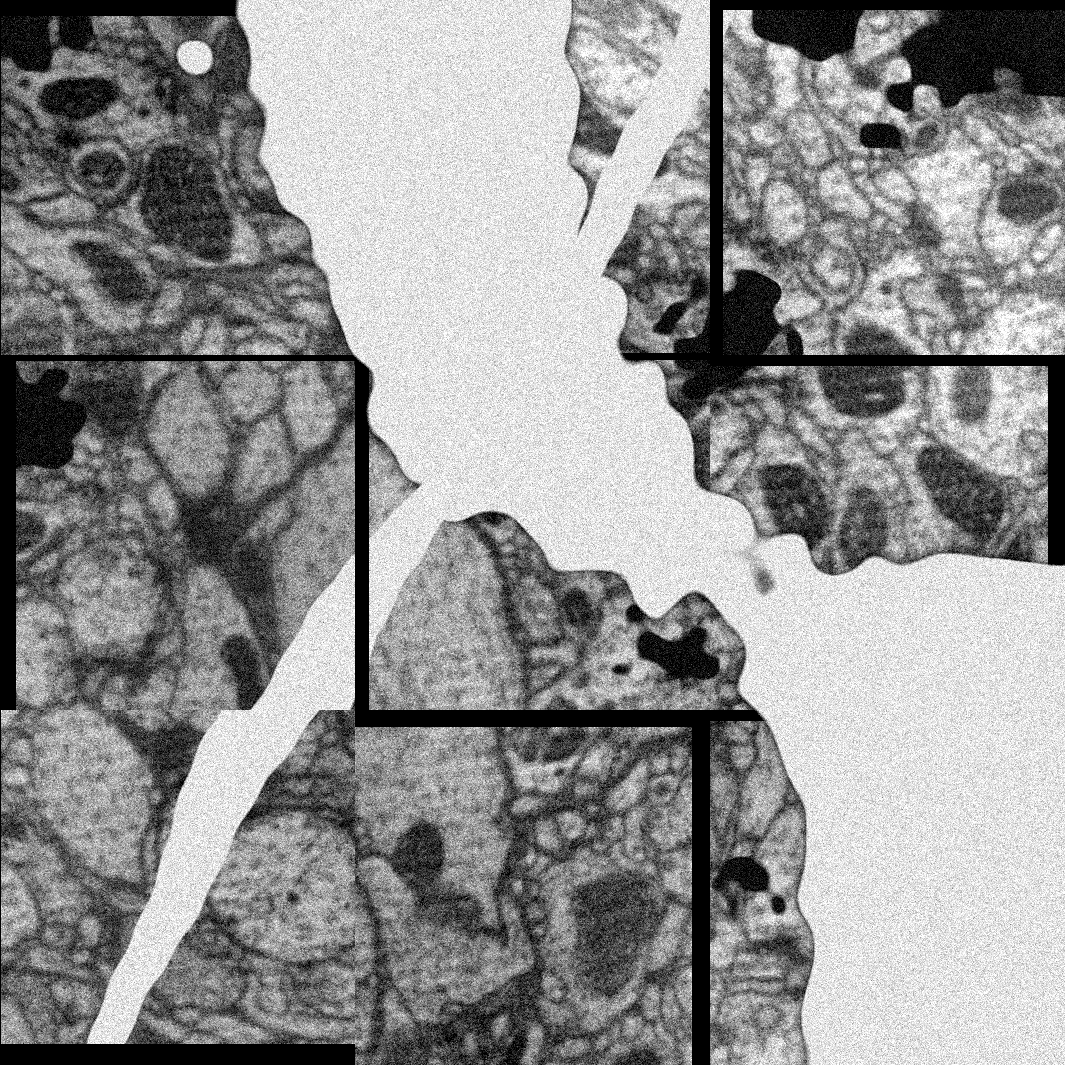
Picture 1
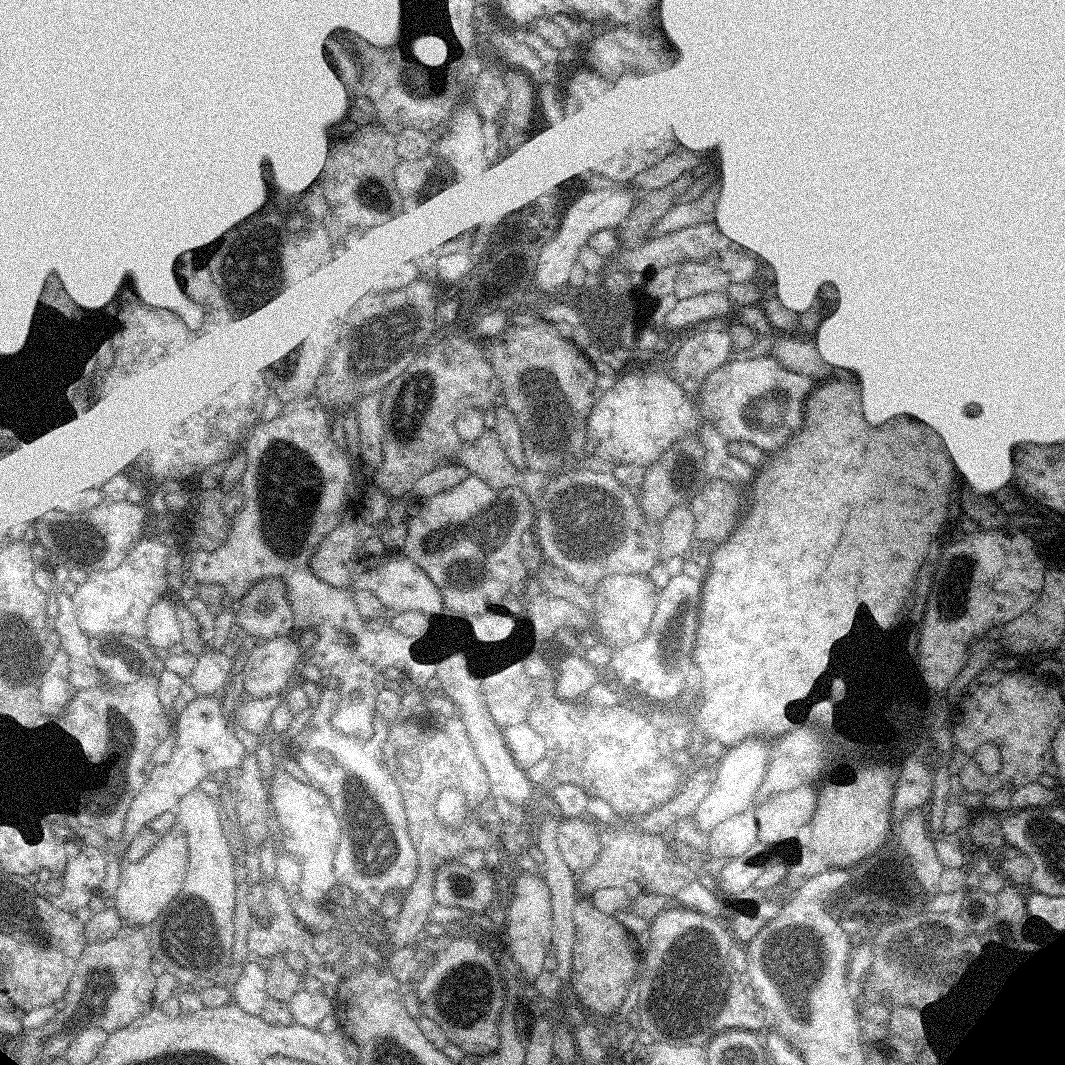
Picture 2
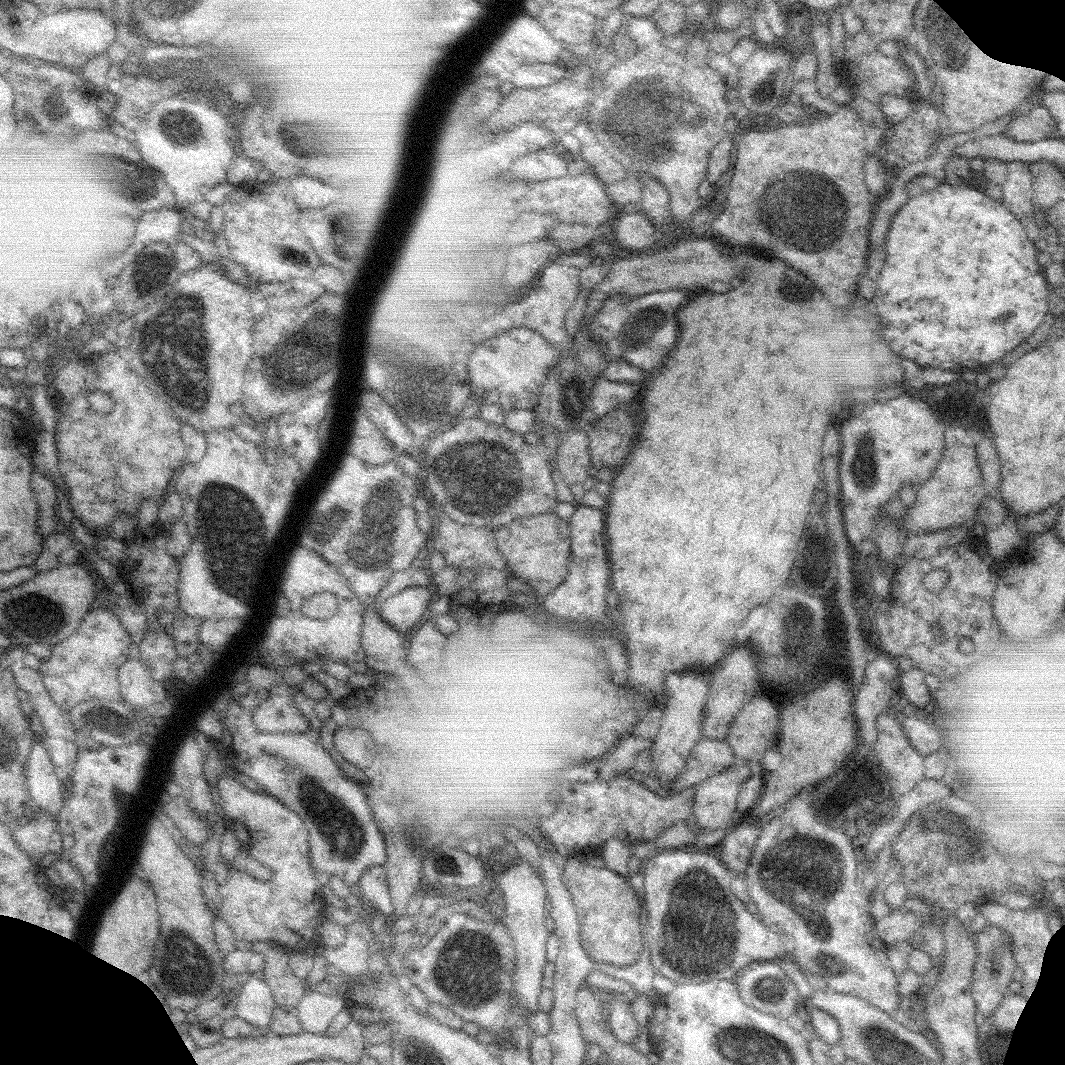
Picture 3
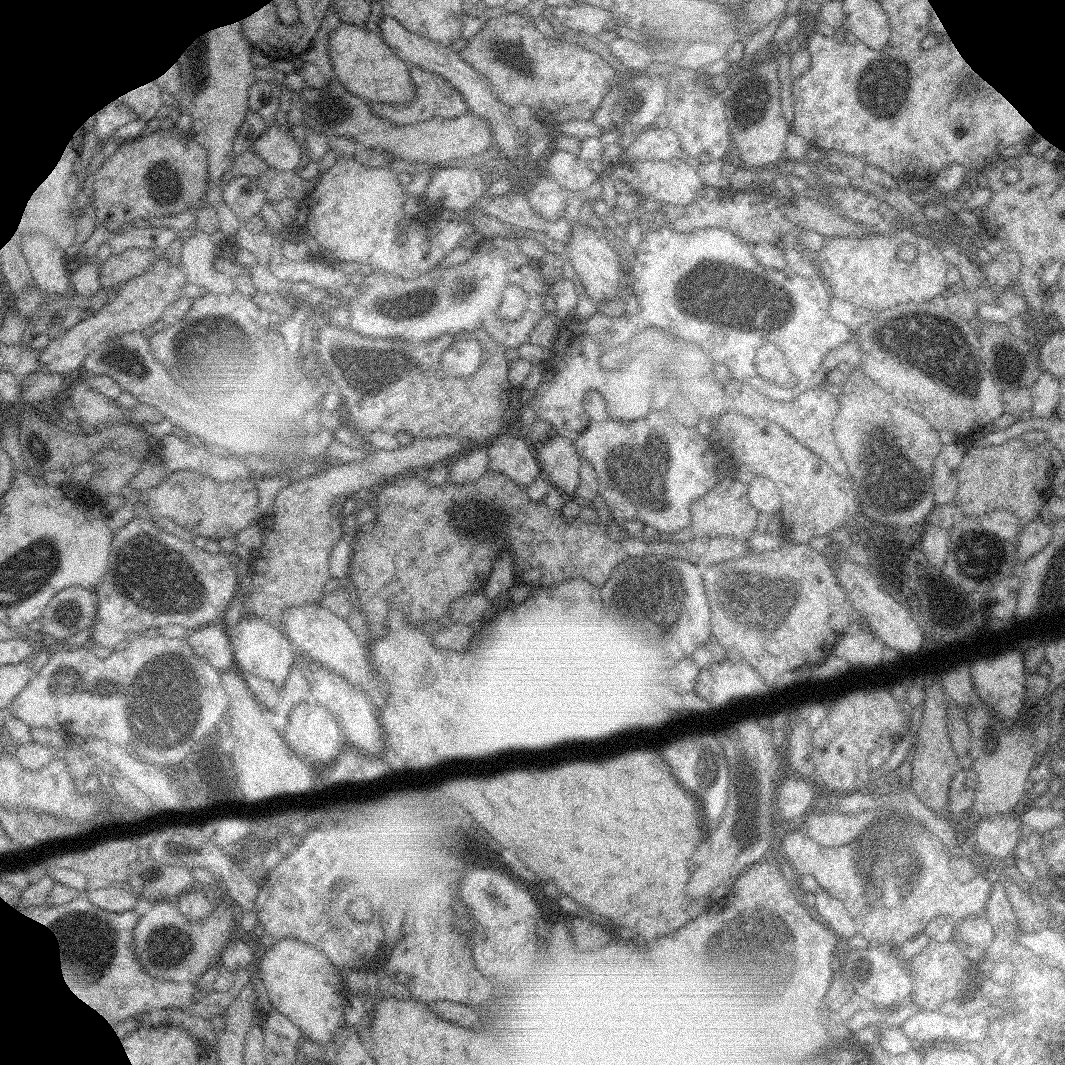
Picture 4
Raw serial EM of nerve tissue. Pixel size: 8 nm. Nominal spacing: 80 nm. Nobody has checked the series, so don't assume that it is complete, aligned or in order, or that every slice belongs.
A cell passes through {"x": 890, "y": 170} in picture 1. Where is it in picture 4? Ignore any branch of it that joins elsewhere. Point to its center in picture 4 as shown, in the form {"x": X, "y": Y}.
{"x": 656, "y": 143}

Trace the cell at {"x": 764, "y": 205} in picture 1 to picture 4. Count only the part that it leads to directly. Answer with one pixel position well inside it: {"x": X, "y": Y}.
{"x": 597, "y": 264}

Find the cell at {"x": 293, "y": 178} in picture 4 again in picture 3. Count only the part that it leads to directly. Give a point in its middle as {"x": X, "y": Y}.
{"x": 287, "y": 987}

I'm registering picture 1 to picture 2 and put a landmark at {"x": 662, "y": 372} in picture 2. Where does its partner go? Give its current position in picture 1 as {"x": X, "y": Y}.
{"x": 653, "y": 688}

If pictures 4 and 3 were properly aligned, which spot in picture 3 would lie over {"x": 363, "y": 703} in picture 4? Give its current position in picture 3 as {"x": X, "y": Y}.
{"x": 705, "y": 692}

